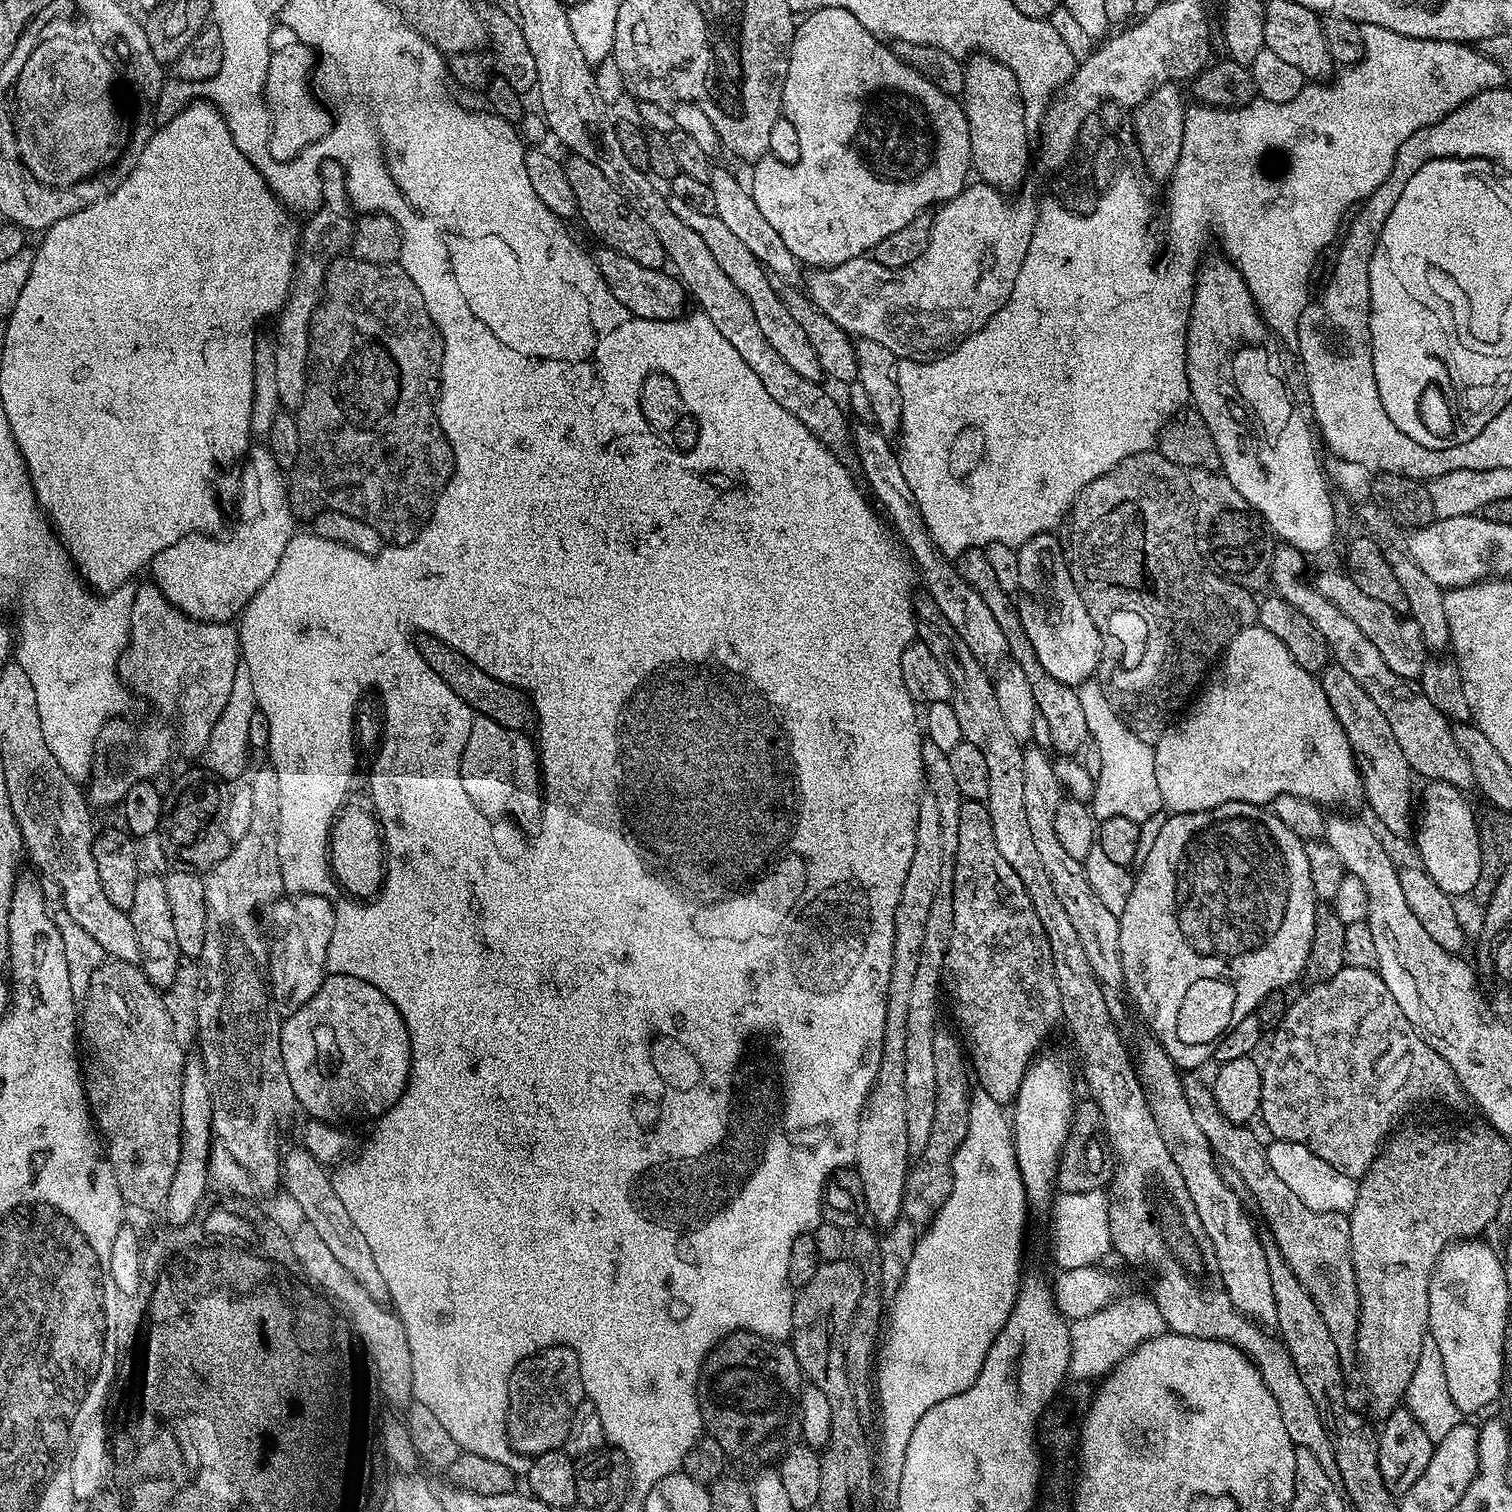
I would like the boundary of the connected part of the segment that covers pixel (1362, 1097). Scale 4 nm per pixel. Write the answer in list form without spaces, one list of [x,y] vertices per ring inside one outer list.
[[[1345,967],[1338,970],[1338,974],[1334,974],[1334,978],[1330,978],[1321,984],[1312,984],[1309,992],[1304,992],[1295,1001],[1289,1003],[1288,1012],[1280,1019],[1280,1023],[1276,1025],[1272,1036],[1272,1049],[1268,1052],[1268,1061],[1263,1061],[1260,1077],[1262,1078],[1262,1098],[1260,1099],[1259,1119],[1264,1119],[1264,1124],[1268,1127],[1269,1137],[1277,1140],[1285,1140],[1286,1142],[1298,1142],[1302,1146],[1306,1146],[1310,1150],[1314,1150],[1314,1154],[1318,1154],[1318,1158],[1322,1158],[1322,1162],[1330,1162],[1330,1166],[1334,1166],[1334,1170],[1338,1170],[1347,1176],[1355,1176],[1357,1178],[1366,1174],[1366,1170],[1370,1170],[1370,1166],[1376,1160],[1376,1156],[1384,1147],[1390,1133],[1393,1131],[1392,1123],[1396,1120],[1396,1115],[1400,1112],[1400,1107],[1407,1102],[1411,1096],[1417,1096],[1420,1100],[1448,1100],[1454,1104],[1462,1100],[1462,1089],[1459,1080],[1456,1079],[1454,1070],[1446,1062],[1446,1058],[1439,1056],[1429,1044],[1424,1042],[1415,1030],[1406,1015],[1402,1014],[1402,1009],[1394,1000],[1394,996],[1390,994],[1390,989],[1386,986],[1386,982],[1380,977],[1380,974],[1370,968],[1350,968]]]

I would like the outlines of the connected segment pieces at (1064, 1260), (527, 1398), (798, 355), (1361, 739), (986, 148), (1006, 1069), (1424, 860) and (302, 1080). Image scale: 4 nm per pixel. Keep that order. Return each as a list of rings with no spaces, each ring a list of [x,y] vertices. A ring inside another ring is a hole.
[[[1102,1190],[1087,1191],[1086,1194],[1059,1193],[1053,1201],[1050,1212],[1052,1216],[1052,1248],[1059,1269],[1081,1269],[1082,1266],[1097,1265],[1102,1256],[1111,1251],[1112,1235],[1109,1232],[1109,1197]]]
[[[564,1344],[543,1348],[538,1354],[512,1366],[508,1391],[508,1440],[512,1443],[512,1449],[531,1457],[563,1449],[570,1434],[570,1422],[574,1422],[574,1410],[578,1410],[586,1398],[584,1384],[586,1377],[580,1373],[578,1354]]]
[[[672,196],[668,205],[670,210],[674,210],[674,214],[678,214],[678,218],[682,218],[682,222],[686,222],[686,226],[690,226],[690,230],[694,230],[702,238],[702,242],[706,242],[706,246],[710,246],[710,254],[714,254],[714,262],[718,262],[726,278],[730,278],[730,282],[734,282],[734,286],[738,286],[738,290],[746,294],[750,306],[754,306],[754,318],[761,327],[762,334],[766,334],[770,346],[774,346],[774,350],[778,350],[783,360],[792,369],[798,370],[802,378],[819,381],[822,371],[816,357],[816,347],[808,341],[802,326],[794,322],[790,310],[786,310],[781,293],[775,288],[777,285],[773,277],[769,275],[764,265],[758,262],[758,258],[754,258],[750,250],[746,250],[746,245],[728,229],[726,222],[719,220],[716,215],[702,214],[702,210],[694,210],[694,206],[682,202],[682,198],[677,196]]]
[[[1329,663],[1319,677],[1322,690],[1346,734],[1356,759],[1356,769],[1360,772],[1360,781],[1364,787],[1363,799],[1368,800],[1376,820],[1388,832],[1396,836],[1404,836],[1414,828],[1414,812],[1412,816],[1412,780],[1414,773],[1406,762],[1406,754],[1394,738],[1390,730],[1390,722],[1386,722],[1386,714],[1378,710],[1374,698],[1342,670],[1342,666]]]
[[[972,54],[964,64],[964,113],[970,126],[970,154],[975,175],[983,183],[1001,190],[1016,188],[1028,172],[1030,133],[1024,117],[1024,103],[1014,70],[993,56]]]
[[[964,800],[958,814],[958,854],[954,862],[954,886],[952,887],[952,905],[954,906],[954,930],[950,934],[950,946],[946,954],[946,962],[942,973],[942,988],[952,999],[952,1012],[964,1031],[963,1043],[970,1057],[970,1068],[979,1091],[990,1094],[994,1102],[1008,1106],[1015,1101],[1026,1070],[1031,1066],[1034,1057],[1041,1051],[1044,1039],[1055,1030],[1056,1024],[1062,1020],[1062,998],[1058,994],[1058,982],[1054,978],[1054,958],[1050,958],[1050,942],[1046,938],[1046,930],[1042,930],[1042,922],[1038,922],[1038,914],[1034,914],[1034,906],[1030,902],[1030,894],[1026,894],[1026,886],[1022,886],[1022,878],[1014,874],[1014,866],[1002,858],[998,845],[994,842],[994,826],[990,826],[990,810],[983,800]]]
[[[1434,780],[1423,785],[1424,813],[1418,816],[1416,848],[1420,851],[1419,863],[1436,885],[1448,896],[1467,897],[1478,882],[1482,870],[1480,857],[1480,829],[1477,813],[1472,813],[1463,791],[1450,782]]]
[[[346,974],[325,975],[322,986],[314,994],[314,998],[310,998],[310,1002],[306,1002],[306,1006],[302,1006],[293,1016],[287,1017],[281,1023],[280,1037],[282,1038],[282,1066],[286,1066],[290,1086],[294,1086],[297,1105],[301,1109],[305,1108],[311,1119],[321,1120],[323,1124],[340,1126],[345,1123],[343,1120],[364,1120],[367,1116],[379,1118],[393,1108],[398,1102],[398,1098],[402,1098],[408,1085],[408,1075],[412,1065],[412,1043],[408,1037],[406,1022],[400,1011],[394,1006],[394,1002],[390,1002],[390,998],[386,998],[386,994],[382,994],[382,990],[378,990],[378,986],[370,986],[370,982],[362,982],[362,978],[354,978]]]

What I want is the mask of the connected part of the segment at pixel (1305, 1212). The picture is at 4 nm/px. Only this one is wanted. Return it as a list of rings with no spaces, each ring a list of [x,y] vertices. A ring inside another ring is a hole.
[[[1196,1074],[1185,1075],[1183,1081],[1186,1102],[1190,1102],[1190,1114],[1194,1114],[1194,1119],[1202,1129],[1202,1134],[1206,1134],[1206,1142],[1211,1146],[1213,1153],[1225,1165],[1228,1163],[1240,1175],[1241,1182],[1248,1187],[1249,1194],[1256,1199],[1256,1204],[1260,1207],[1260,1212],[1264,1215],[1265,1222],[1268,1223],[1265,1224],[1267,1231],[1271,1232],[1272,1237],[1276,1239],[1276,1245],[1282,1254],[1282,1258],[1286,1258],[1290,1270],[1294,1270],[1298,1282],[1302,1282],[1302,1286],[1306,1286],[1310,1298],[1318,1306],[1318,1314],[1322,1314],[1322,1318],[1326,1322],[1326,1330],[1330,1330],[1330,1338],[1334,1338],[1334,1346],[1338,1349],[1338,1358],[1342,1366],[1342,1374],[1344,1375],[1346,1406],[1350,1406],[1350,1410],[1355,1412],[1367,1409],[1368,1391],[1364,1385],[1360,1374],[1360,1365],[1356,1359],[1356,1335],[1358,1334],[1358,1322],[1360,1321],[1360,1299],[1358,1298],[1358,1282],[1354,1278],[1354,1266],[1352,1265],[1349,1217],[1342,1212],[1319,1212],[1318,1210],[1310,1210],[1310,1206],[1305,1206],[1290,1191],[1290,1186],[1286,1186],[1286,1182],[1282,1182],[1282,1178],[1278,1178],[1278,1174],[1274,1174],[1274,1170],[1270,1170],[1268,1149],[1265,1141],[1260,1141],[1251,1132],[1251,1127],[1230,1122],[1226,1118],[1226,1114],[1222,1114],[1222,1110],[1218,1110],[1211,1087],[1207,1083],[1203,1084],[1196,1077]]]

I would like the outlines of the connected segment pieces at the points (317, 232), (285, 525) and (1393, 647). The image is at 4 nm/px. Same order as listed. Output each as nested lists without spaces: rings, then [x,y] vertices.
[[[336,174],[333,180],[330,178],[324,180],[324,200],[326,203],[307,217],[308,225],[300,228],[300,243],[296,250],[296,276],[302,278],[303,282],[293,281],[288,300],[278,313],[280,325],[276,328],[276,334],[274,333],[278,398],[281,405],[288,410],[299,409],[308,385],[310,325],[316,309],[316,304],[310,302],[310,288],[323,289],[328,265],[343,257],[351,249],[352,235],[356,229],[356,220],[351,216],[353,213],[346,199],[343,175]]]
[[[253,447],[243,461],[244,468],[244,513],[236,524],[236,533],[229,540],[216,540],[212,534],[193,534],[182,538],[174,546],[166,546],[152,559],[150,565],[151,583],[166,594],[166,598],[178,610],[182,610],[190,618],[205,620],[215,624],[226,624],[235,621],[243,613],[245,606],[270,582],[270,574],[278,570],[278,562],[282,562],[282,553],[294,534],[292,520],[294,513],[288,501],[288,480],[285,469],[278,466],[271,448]]]
[[[1347,571],[1322,573],[1318,587],[1327,600],[1334,602],[1334,606],[1338,606],[1342,614],[1346,614],[1346,618],[1358,622],[1362,634],[1366,634],[1366,638],[1370,638],[1370,642],[1378,646],[1382,658],[1386,658],[1386,666],[1390,666],[1394,674],[1398,674],[1404,680],[1416,680],[1420,677],[1429,659],[1430,650],[1424,644],[1422,630],[1418,630],[1418,622],[1405,618],[1397,609],[1386,606],[1386,602],[1378,602],[1378,598],[1362,594],[1362,590],[1358,590]]]

